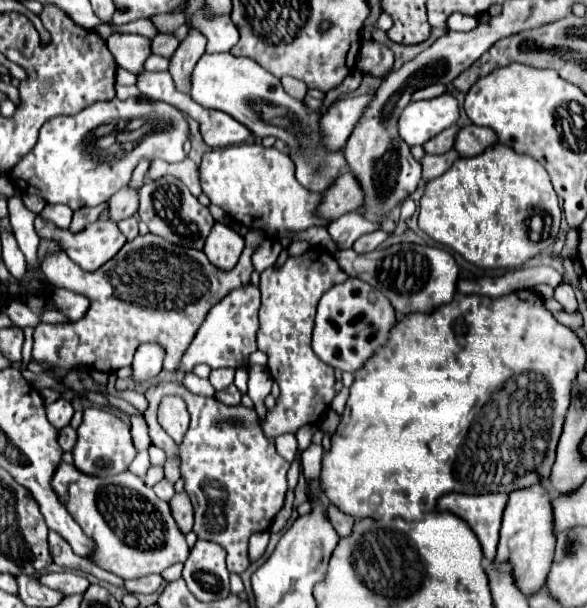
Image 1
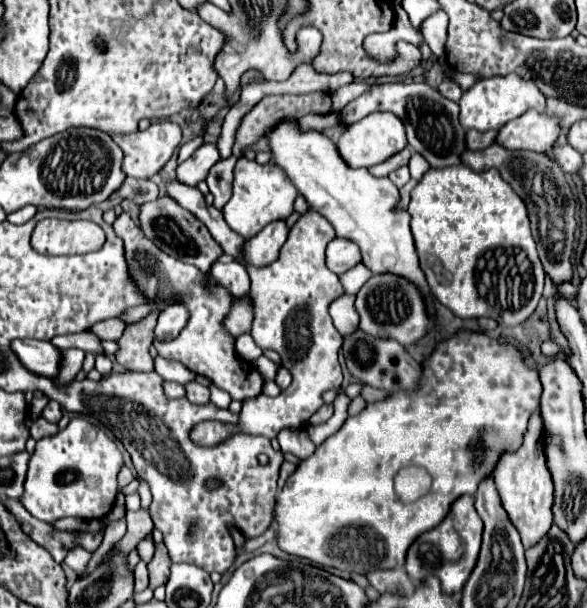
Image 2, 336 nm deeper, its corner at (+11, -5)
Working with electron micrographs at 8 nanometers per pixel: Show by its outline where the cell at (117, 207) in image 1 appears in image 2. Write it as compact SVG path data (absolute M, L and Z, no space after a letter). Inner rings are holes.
M169 119L151 123L149 129L137 133L109 133L113 141L123 149L123 171L127 177L149 179L153 177L173 155L181 143L181 127Z

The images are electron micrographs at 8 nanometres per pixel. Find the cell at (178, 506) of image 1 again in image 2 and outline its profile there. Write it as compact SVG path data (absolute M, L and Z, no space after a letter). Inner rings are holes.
M163 543L157 545L155 549L155 557L153 561L147 565L149 567L149 577L151 577L151 589L157 589L159 585L165 585L167 579L169 579L169 555L167 555L167 549Z

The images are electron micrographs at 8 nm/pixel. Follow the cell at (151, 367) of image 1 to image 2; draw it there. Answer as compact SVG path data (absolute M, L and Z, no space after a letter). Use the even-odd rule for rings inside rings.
M175 303L175 305L167 307L159 315L159 321L155 327L155 337L161 341L171 341L187 325L187 319L189 319L189 309L185 309L183 303Z

